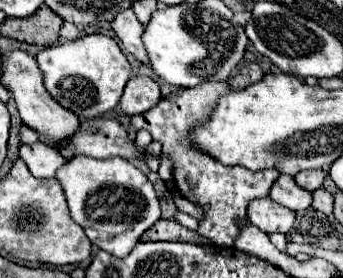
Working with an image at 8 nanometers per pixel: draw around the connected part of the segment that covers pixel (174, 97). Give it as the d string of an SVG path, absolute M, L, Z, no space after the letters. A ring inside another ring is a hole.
M246 63L244 67L236 69L226 81L216 81L216 83L206 83L206 85L198 85L194 89L180 89L180 91L174 91L170 93L168 97L162 97L160 103L150 109L148 113L142 113L142 115L134 115L132 117L132 127L138 131L138 129L148 129L150 135L162 143L162 153L166 153L170 159L172 159L172 165L174 165L174 183L176 183L176 189L178 193L188 199L190 203L196 203L202 211L204 211L204 217L198 221L198 229L196 233L200 233L202 237L210 239L214 245L220 245L220 247L232 247L234 245L234 239L240 235L242 231L242 225L238 223L240 219L246 219L246 205L254 199L262 199L262 197L268 197L270 193L270 187L272 183L280 177L278 169L262 169L262 171L248 171L248 169L242 169L242 167L226 167L218 161L214 161L208 153L204 153L202 149L198 149L194 143L192 143L192 131L194 127L198 125L206 125L206 121L210 121L210 113L214 111L214 105L218 103L218 97L224 95L224 93L232 93L234 89L246 89L246 85L254 85L258 81L262 81L264 77L264 71L258 63Z

